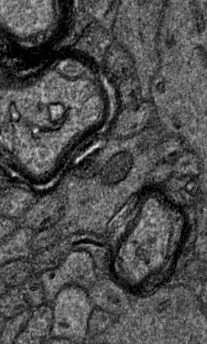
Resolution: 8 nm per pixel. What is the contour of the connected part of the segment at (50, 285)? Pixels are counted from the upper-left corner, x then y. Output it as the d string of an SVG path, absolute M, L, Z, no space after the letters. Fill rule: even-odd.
M69 251L60 265L39 275L45 303L52 304L61 289L76 285L88 290L98 280L97 270L89 252Z

